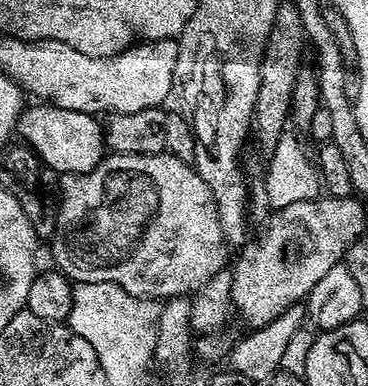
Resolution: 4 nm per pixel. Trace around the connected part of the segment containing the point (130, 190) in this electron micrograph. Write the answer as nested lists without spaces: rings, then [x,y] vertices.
[[[109,152],[103,161],[99,161],[89,173],[70,173],[59,178],[64,194],[60,197],[60,206],[55,206],[55,229],[50,238],[52,253],[56,256],[55,268],[64,274],[72,283],[102,283],[109,281],[121,285],[130,295],[149,299],[167,299],[192,295],[200,286],[207,283],[216,272],[225,268],[230,246],[222,235],[222,223],[218,223],[218,211],[214,203],[214,195],[210,187],[206,187],[206,179],[198,175],[191,164],[183,162],[170,152],[151,153],[151,155],[130,155],[129,153]]]

